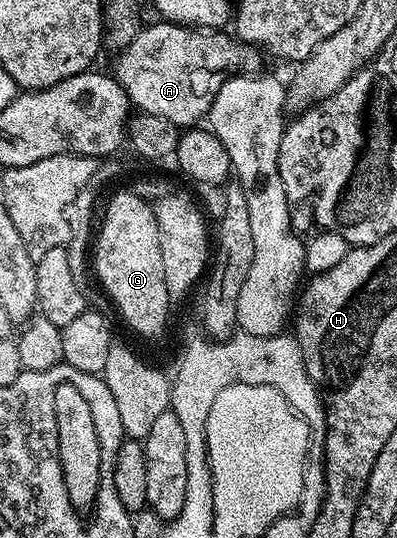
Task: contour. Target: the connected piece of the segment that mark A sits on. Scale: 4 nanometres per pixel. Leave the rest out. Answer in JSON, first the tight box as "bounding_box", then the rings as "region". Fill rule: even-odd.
{"bounding_box":[116,19,263,127],"region":[[[164,19],[154,20],[154,25],[138,28],[137,33],[124,49],[116,54],[118,84],[129,97],[130,106],[142,113],[150,113],[159,119],[167,119],[179,127],[193,127],[208,114],[211,103],[226,75],[253,75],[263,60],[262,54],[252,45],[225,31],[202,31],[196,27],[177,25]]]}

